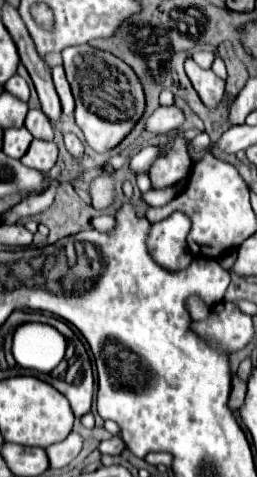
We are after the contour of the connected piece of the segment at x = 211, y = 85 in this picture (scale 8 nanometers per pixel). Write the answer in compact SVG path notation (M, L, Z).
M188 58L188 78L208 108L218 106L218 102L222 100L222 94L225 93L226 82L222 78L218 78L212 70L200 68L190 58Z

